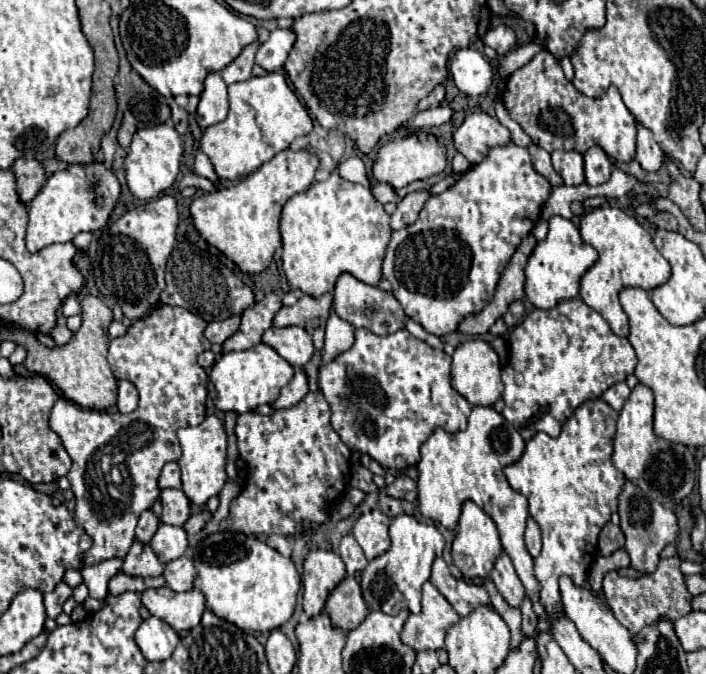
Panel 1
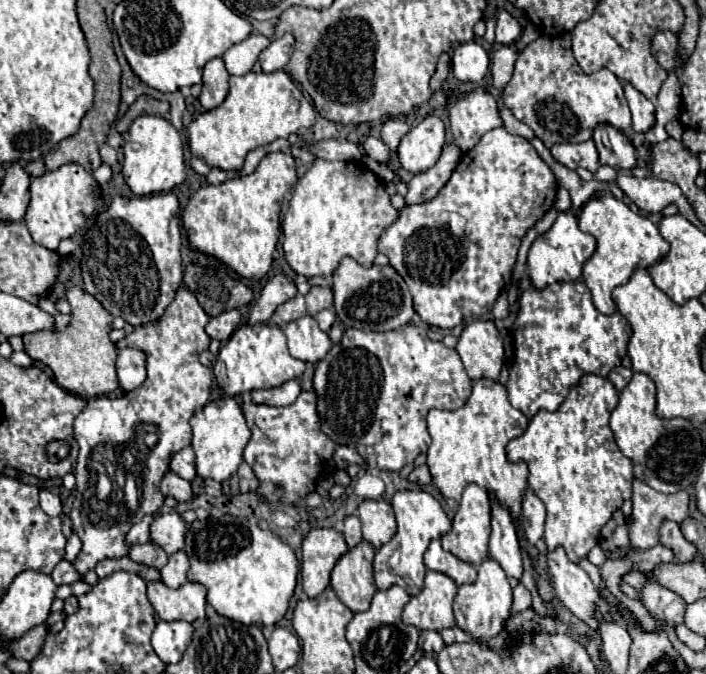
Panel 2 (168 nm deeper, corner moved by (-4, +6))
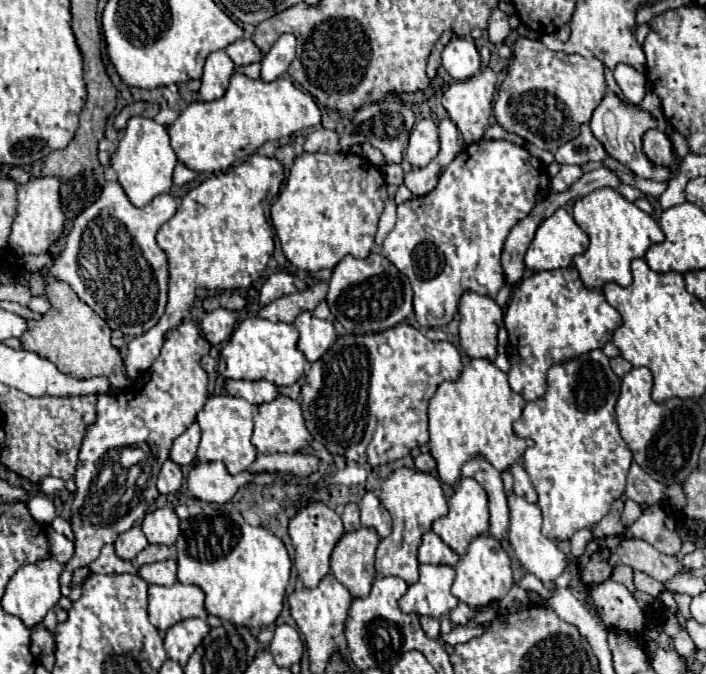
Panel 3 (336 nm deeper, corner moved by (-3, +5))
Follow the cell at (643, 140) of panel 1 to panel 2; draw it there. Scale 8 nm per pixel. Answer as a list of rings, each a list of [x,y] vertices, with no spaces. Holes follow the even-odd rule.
[[[625,84],[625,96],[627,96],[629,108],[631,108],[631,114],[633,114],[633,130],[641,132],[641,134],[649,132],[655,124],[653,104],[641,92],[637,92],[631,84]]]

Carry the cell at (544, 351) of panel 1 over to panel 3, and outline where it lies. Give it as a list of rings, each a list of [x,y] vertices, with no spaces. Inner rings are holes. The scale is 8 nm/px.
[[[574,267],[540,271],[530,275],[528,279],[522,279],[514,287],[514,293],[504,317],[504,325],[506,325],[508,341],[510,341],[512,369],[508,373],[508,379],[510,379],[512,391],[520,393],[526,401],[536,401],[546,391],[546,371],[554,363],[564,363],[592,349],[602,349],[608,341],[612,341],[612,333],[620,323],[622,323],[620,313],[606,303],[604,293],[600,289],[586,287]]]

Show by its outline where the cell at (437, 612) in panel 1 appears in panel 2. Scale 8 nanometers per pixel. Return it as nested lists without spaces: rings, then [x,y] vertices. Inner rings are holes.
[[[427,572],[423,590],[409,600],[403,610],[403,622],[419,630],[443,630],[453,628],[453,600],[455,600],[455,582],[441,572]]]

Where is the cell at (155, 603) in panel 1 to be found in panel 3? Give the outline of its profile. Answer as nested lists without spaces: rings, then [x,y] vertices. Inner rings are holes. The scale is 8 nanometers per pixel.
[[[174,583],[172,587],[148,587],[148,619],[156,629],[168,631],[174,623],[188,617],[206,617],[200,587],[184,583]]]

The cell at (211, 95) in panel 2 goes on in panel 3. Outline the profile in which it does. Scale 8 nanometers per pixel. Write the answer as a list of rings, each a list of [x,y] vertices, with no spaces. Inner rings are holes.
[[[214,51],[208,55],[202,75],[202,87],[198,94],[202,101],[210,102],[220,99],[234,75],[234,61],[226,55],[226,51]]]

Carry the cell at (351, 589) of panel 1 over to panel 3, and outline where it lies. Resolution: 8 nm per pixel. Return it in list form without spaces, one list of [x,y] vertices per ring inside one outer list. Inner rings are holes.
[[[368,527],[348,531],[336,543],[330,557],[330,573],[352,593],[352,597],[366,597],[376,577],[374,553],[378,547],[378,533]]]

